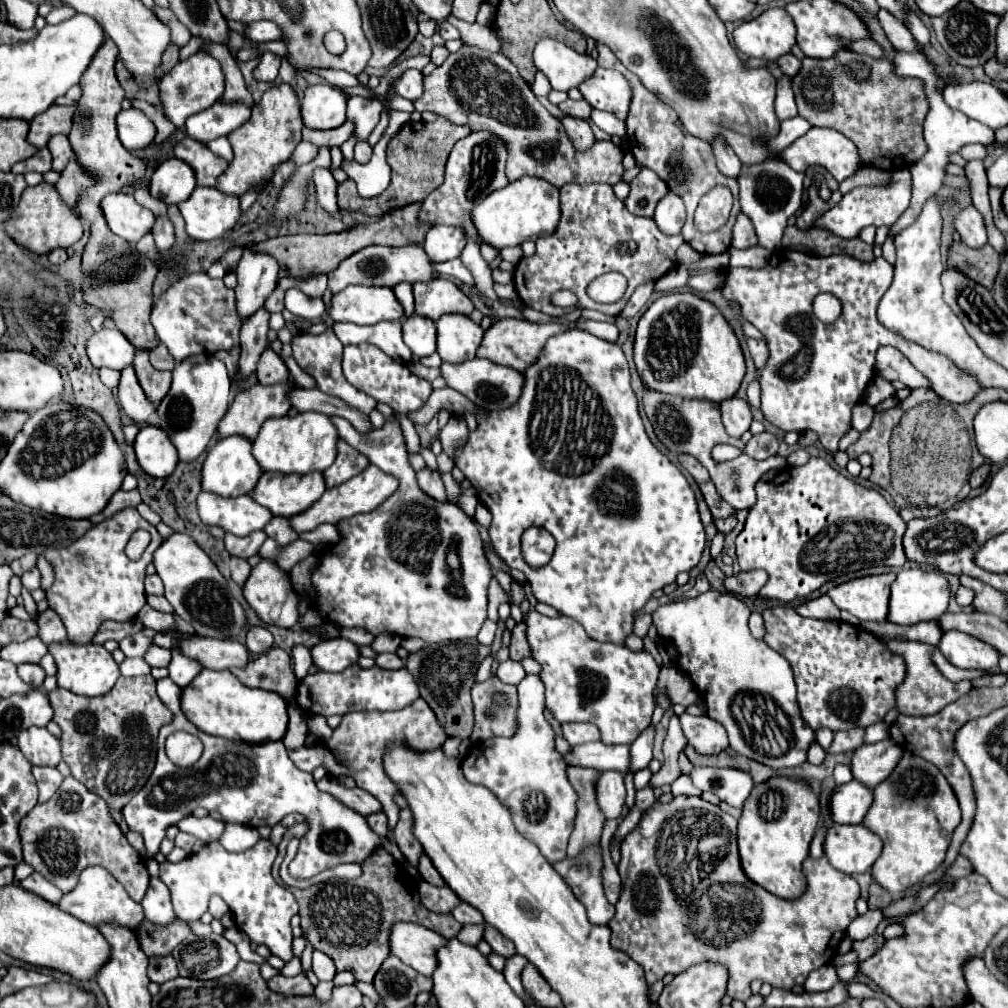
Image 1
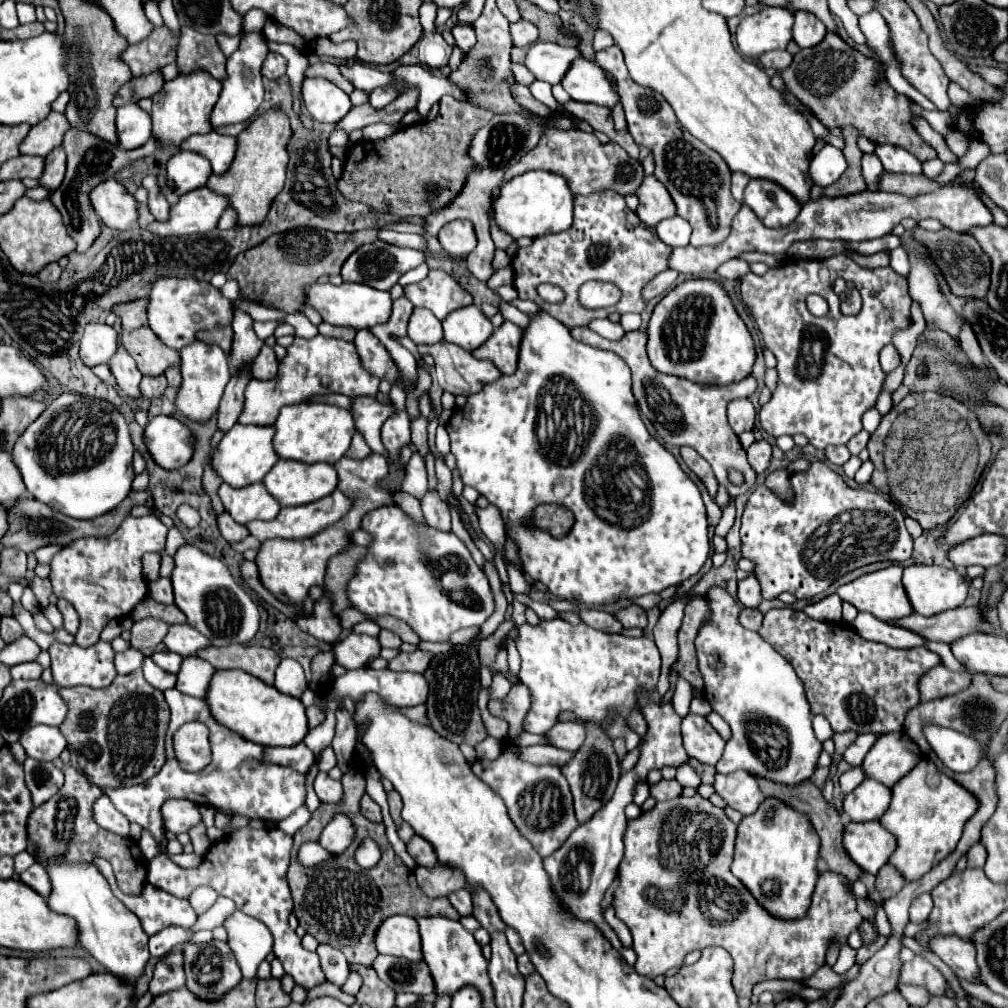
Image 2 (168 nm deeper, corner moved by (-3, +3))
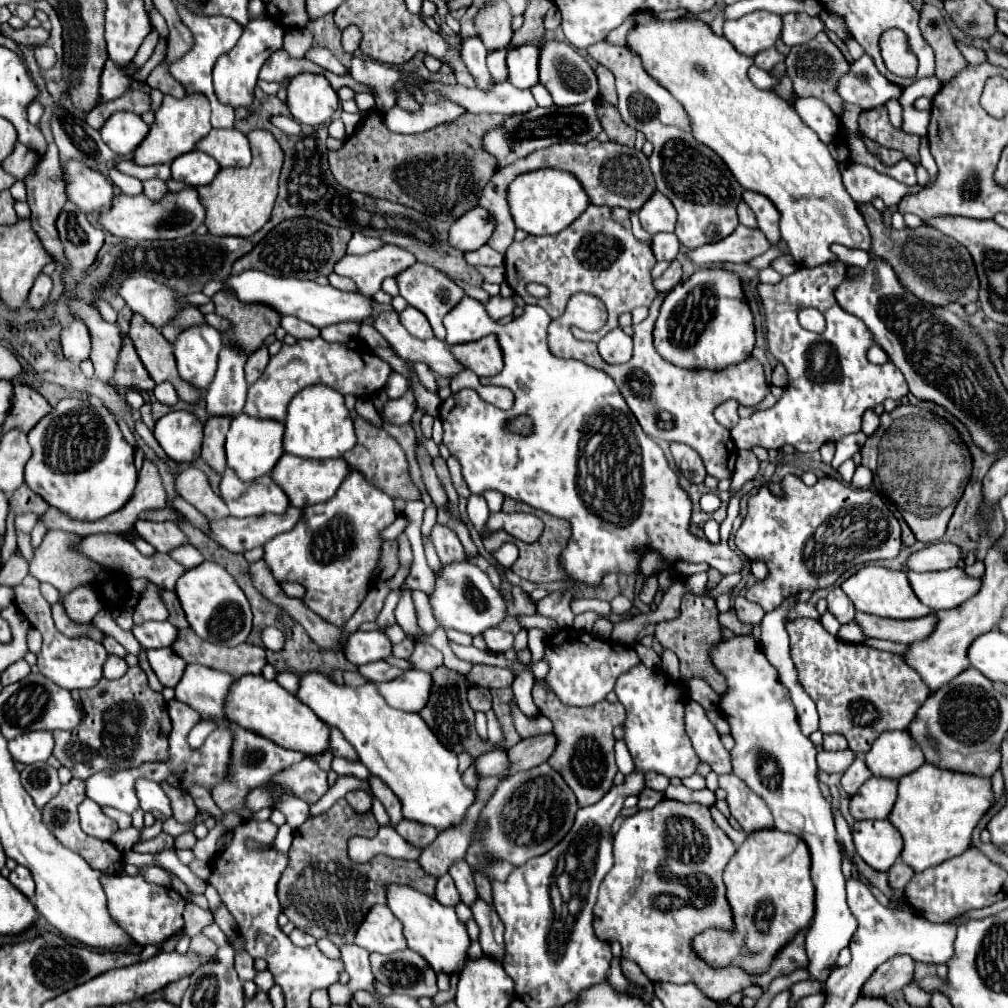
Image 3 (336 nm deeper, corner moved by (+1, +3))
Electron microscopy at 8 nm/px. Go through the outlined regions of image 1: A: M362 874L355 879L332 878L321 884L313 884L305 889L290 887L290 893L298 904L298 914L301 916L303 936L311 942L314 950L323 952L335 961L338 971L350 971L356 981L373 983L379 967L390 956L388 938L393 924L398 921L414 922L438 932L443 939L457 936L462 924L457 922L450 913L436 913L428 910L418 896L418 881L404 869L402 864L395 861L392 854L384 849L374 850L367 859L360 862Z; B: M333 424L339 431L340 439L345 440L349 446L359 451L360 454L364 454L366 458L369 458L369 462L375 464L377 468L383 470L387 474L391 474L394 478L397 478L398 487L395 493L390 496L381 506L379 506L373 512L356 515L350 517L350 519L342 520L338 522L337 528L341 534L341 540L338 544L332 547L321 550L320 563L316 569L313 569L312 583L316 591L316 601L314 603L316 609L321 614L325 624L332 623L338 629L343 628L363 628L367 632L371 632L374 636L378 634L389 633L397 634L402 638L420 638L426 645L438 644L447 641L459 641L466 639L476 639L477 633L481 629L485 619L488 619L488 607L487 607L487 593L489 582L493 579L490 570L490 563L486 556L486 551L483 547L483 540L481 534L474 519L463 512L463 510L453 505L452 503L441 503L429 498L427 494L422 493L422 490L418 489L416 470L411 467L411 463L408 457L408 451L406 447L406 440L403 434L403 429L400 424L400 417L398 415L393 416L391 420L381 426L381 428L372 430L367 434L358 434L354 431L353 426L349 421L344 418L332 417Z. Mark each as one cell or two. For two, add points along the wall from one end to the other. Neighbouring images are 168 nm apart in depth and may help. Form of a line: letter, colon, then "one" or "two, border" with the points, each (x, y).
A: one
B: one

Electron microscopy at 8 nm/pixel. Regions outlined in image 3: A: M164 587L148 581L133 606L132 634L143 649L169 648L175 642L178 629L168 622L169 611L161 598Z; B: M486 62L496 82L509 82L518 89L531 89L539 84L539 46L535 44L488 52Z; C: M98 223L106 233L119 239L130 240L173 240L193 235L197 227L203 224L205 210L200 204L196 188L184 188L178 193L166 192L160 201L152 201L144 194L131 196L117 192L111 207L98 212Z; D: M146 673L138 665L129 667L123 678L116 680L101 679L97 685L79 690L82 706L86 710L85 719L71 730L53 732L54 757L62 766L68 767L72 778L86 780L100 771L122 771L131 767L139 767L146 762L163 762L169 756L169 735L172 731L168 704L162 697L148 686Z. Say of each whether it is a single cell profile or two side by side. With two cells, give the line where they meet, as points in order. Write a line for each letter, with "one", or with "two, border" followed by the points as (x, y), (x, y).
A: two, border (166, 621), (159, 621), (155, 618), (135, 624)
B: two, border (508, 48), (505, 53), (507, 81)
C: one
D: one

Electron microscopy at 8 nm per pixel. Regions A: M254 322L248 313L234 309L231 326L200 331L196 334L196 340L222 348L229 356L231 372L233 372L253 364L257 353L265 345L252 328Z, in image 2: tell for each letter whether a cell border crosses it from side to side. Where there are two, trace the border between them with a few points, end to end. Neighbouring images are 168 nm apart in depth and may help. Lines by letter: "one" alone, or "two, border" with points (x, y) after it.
A: two, border (231, 326), (233, 337), (229, 356)

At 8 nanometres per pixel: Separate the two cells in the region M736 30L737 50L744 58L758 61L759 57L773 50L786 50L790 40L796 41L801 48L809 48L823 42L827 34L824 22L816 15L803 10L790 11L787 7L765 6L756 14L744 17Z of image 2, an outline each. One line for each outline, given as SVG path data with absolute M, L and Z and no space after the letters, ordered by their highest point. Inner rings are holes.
M765 6L756 14L744 17L738 25L736 30L737 50L744 58L758 61L759 57L773 50L786 50L786 46L793 40L792 29L795 18L793 18L793 11L787 7L781 6Z
M797 10L793 12L793 18L795 18L792 29L793 40L801 48L814 47L823 42L827 28L819 17L808 11Z

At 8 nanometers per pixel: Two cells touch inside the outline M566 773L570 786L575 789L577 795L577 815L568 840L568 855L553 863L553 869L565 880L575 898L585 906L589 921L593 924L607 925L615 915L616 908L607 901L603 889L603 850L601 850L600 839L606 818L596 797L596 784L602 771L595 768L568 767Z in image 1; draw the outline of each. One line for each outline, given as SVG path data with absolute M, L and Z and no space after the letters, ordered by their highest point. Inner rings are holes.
M568 767L570 786L577 795L577 815L568 840L567 854L575 858L589 843L600 841L606 821L596 797L596 784L602 771L595 768Z
M600 841L589 843L589 846L585 846L583 850L575 858L569 857L562 858L558 862L553 863L553 869L557 871L559 876L565 880L566 885L575 895L575 898L582 902L586 908L586 914L593 924L607 925L609 920L612 920L615 915L615 905L611 905L604 894L603 889L603 850L601 850Z

